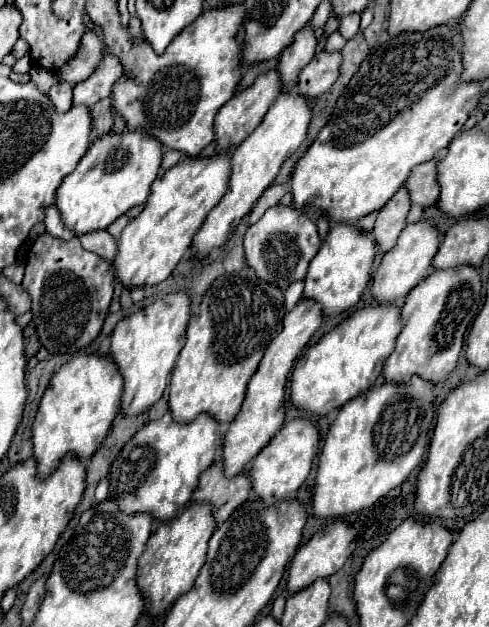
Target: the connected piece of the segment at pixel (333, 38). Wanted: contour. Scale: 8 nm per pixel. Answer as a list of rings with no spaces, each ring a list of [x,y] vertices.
[[[336,31],[327,37],[324,50],[327,50],[328,52],[341,51],[346,43],[346,39],[338,31]]]

